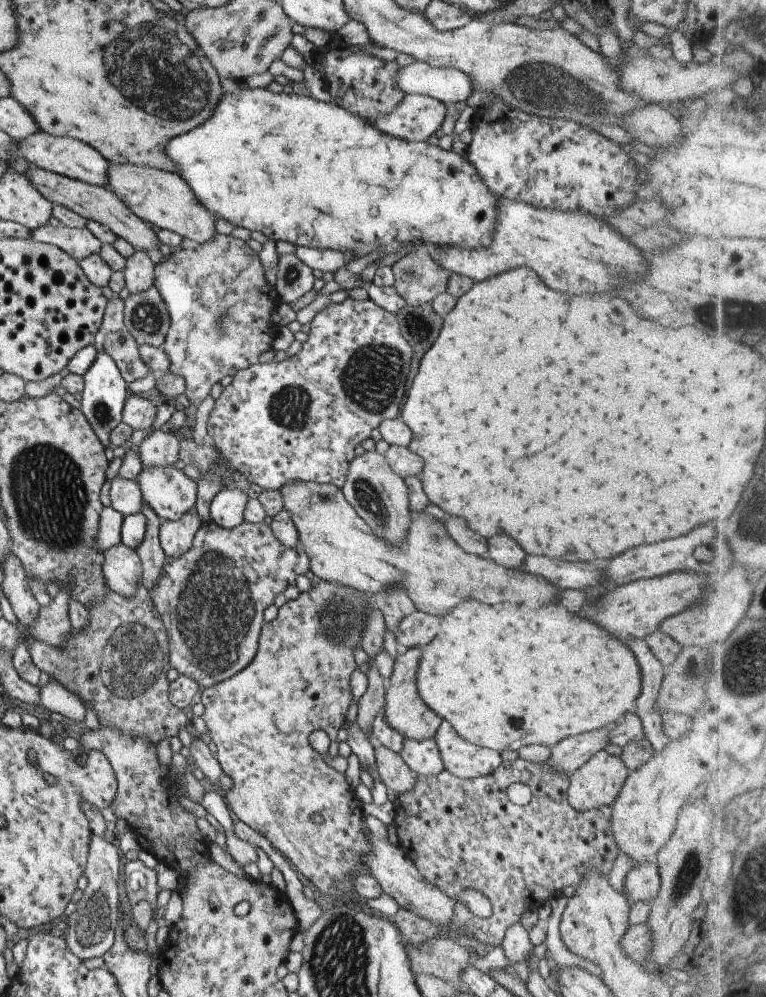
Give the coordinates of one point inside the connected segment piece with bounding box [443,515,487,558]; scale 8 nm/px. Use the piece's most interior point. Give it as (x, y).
(467, 540)

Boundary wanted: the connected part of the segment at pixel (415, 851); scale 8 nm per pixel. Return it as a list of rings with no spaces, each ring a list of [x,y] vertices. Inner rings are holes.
[[[517,758],[501,761],[494,771],[474,779],[457,778],[445,769],[433,776],[418,776],[407,792],[397,794],[394,802],[395,816],[391,823],[396,829],[398,846],[413,861],[416,869],[430,883],[455,900],[459,892],[471,888],[481,892],[491,906],[491,914],[487,918],[478,918],[469,912],[463,902],[457,900],[451,912],[453,918],[445,926],[419,918],[417,914],[399,906],[391,920],[403,940],[411,946],[421,946],[427,940],[435,942],[437,938],[446,938],[445,935],[451,940],[450,932],[453,931],[466,936],[464,944],[472,939],[484,947],[495,947],[501,943],[505,930],[511,924],[518,923],[525,910],[537,911],[546,901],[560,894],[565,886],[575,888],[582,876],[586,875],[587,869],[609,874],[611,862],[618,854],[618,846],[610,827],[612,810],[607,805],[583,812],[573,810],[566,797],[567,787],[568,776],[557,773],[546,762],[535,764]],[[515,782],[525,784],[530,790],[530,801],[523,806],[513,806],[505,795],[505,788]]]

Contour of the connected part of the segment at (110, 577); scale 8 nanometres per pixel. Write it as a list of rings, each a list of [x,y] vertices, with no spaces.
[[[118,543],[103,552],[101,574],[105,578],[106,588],[115,595],[133,596],[141,579],[141,562],[131,548]]]

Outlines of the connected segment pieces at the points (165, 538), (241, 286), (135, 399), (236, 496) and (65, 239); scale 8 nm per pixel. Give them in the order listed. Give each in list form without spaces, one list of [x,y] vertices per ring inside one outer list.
[[[195,511],[185,513],[179,520],[160,520],[158,540],[164,555],[177,558],[186,553],[200,524]]]
[[[215,234],[206,243],[199,244],[192,240],[182,238],[181,244],[173,248],[171,252],[171,256],[166,260],[163,258],[161,262],[153,266],[153,286],[155,290],[157,290],[157,294],[159,294],[159,298],[161,298],[163,305],[166,306],[168,315],[170,316],[170,328],[167,329],[166,337],[159,348],[165,352],[168,358],[169,366],[167,372],[183,378],[185,383],[184,393],[189,403],[198,406],[201,400],[209,395],[209,389],[215,382],[219,382],[221,378],[225,378],[227,375],[234,375],[238,370],[257,363],[259,354],[263,354],[263,352],[270,349],[271,342],[273,342],[273,338],[277,336],[278,329],[278,327],[270,322],[270,314],[271,312],[273,313],[275,307],[279,304],[279,298],[273,286],[265,282],[257,253],[241,239],[231,237],[231,235]]]
[[[129,392],[121,412],[121,423],[127,424],[133,431],[147,430],[155,420],[156,406],[149,394]]]
[[[221,488],[209,503],[210,521],[224,529],[239,526],[244,520],[242,514],[247,499],[240,490]]]
[[[59,223],[55,228],[51,224],[43,224],[29,232],[31,232],[30,240],[55,246],[77,263],[91,254],[98,253],[99,246],[101,246],[101,242],[98,242],[86,227],[68,228]]]

